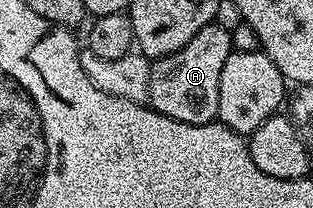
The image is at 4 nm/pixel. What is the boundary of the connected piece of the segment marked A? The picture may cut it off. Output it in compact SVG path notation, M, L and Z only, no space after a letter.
M209 24L203 26L178 52L152 62L148 102L162 116L170 116L186 124L204 126L218 118L218 84L222 80L222 64L232 55L232 31Z

